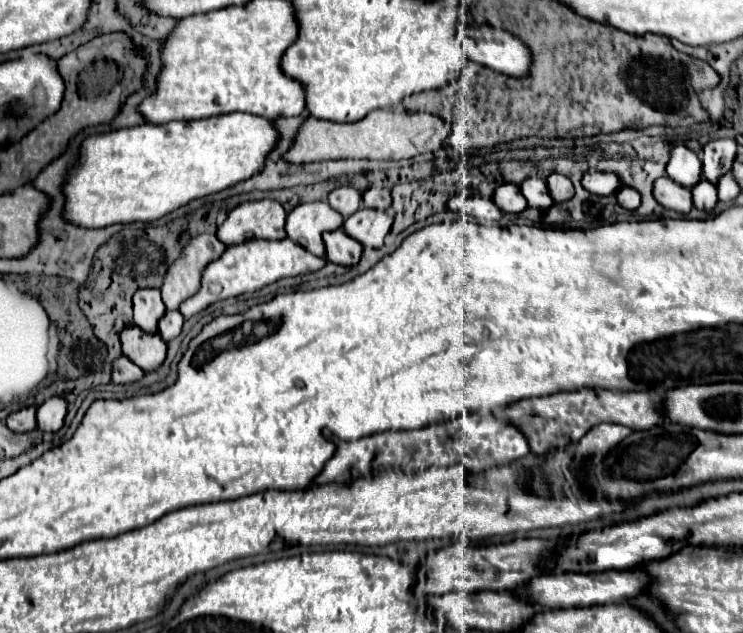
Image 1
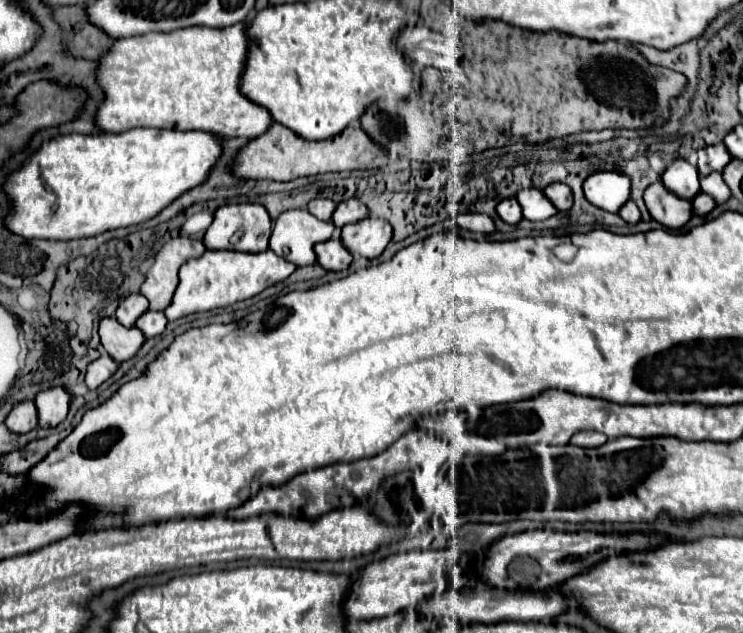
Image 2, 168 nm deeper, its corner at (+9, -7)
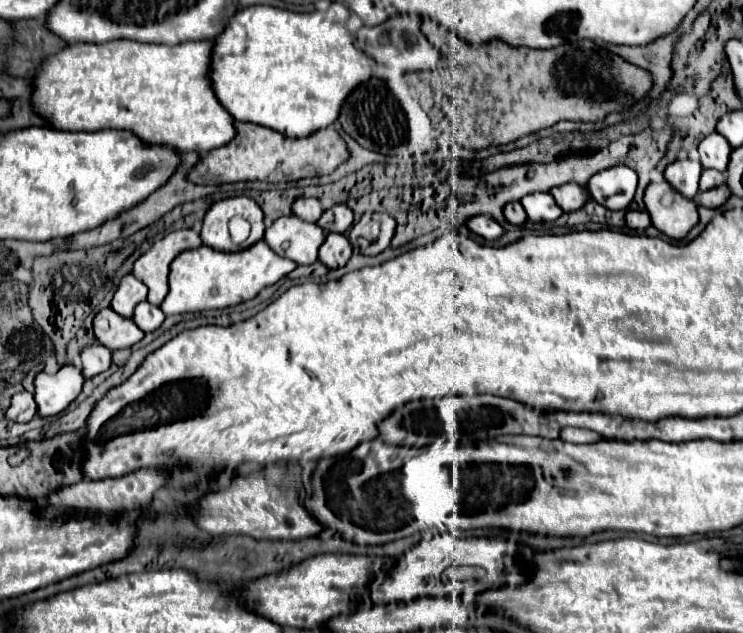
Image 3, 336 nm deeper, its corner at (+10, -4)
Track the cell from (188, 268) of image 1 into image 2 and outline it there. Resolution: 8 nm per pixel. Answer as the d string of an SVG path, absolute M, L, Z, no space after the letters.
M175 238L169 240L155 256L155 264L147 270L141 294L149 300L149 310L165 310L171 304L171 298L179 284L179 268L197 256L205 254L201 240L193 238Z

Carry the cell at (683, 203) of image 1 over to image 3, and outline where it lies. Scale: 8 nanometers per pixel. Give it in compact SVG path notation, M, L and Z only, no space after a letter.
M666 181L650 183L644 193L644 203L652 217L652 225L672 239L684 239L698 223L696 203L676 193Z

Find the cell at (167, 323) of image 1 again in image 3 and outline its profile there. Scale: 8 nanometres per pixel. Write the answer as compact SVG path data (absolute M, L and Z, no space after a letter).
M142 301L140 305L136 305L132 319L144 333L150 333L150 331L154 331L154 329L158 329L162 325L164 313L162 313L160 307L154 307L148 301Z

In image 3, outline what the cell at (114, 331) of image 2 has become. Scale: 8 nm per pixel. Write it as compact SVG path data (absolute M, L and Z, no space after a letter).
M102 309L94 317L94 333L96 339L110 351L132 347L144 337L144 333L136 329L136 323L132 319L124 319L112 309Z

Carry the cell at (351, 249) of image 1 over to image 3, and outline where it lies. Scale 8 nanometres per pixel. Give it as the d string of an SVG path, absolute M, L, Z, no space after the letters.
M328 233L326 241L320 247L320 261L328 267L328 269L338 269L344 267L346 261L352 255L352 247L346 235L340 233Z

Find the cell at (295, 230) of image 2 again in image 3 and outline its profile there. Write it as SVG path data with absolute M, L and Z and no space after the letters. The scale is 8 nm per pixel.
M296 215L276 219L264 233L264 241L272 251L298 265L312 265L318 259L318 247L324 237L326 233L316 223L300 221Z

